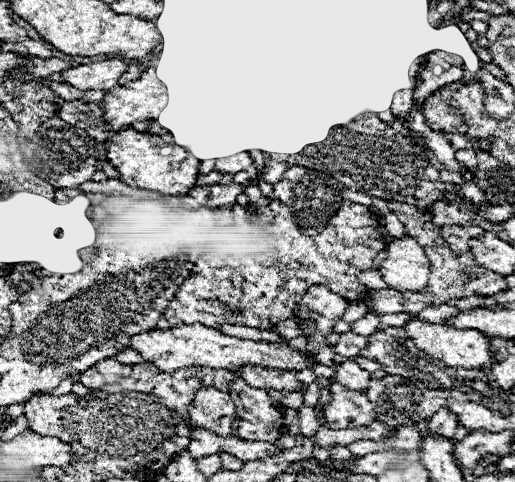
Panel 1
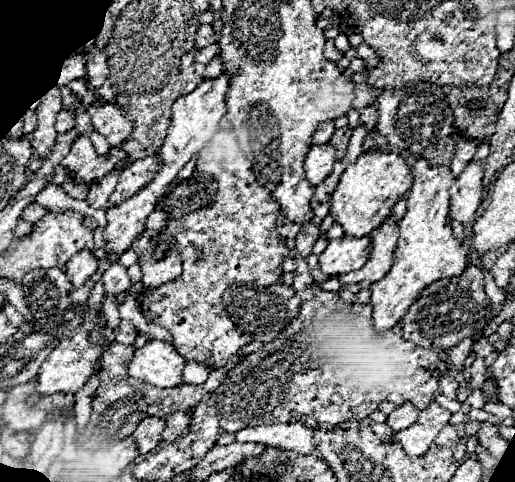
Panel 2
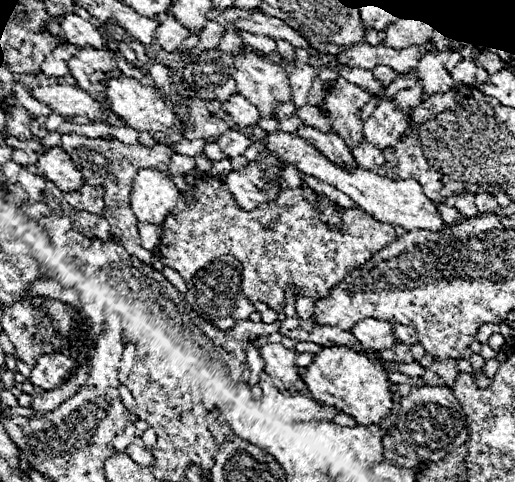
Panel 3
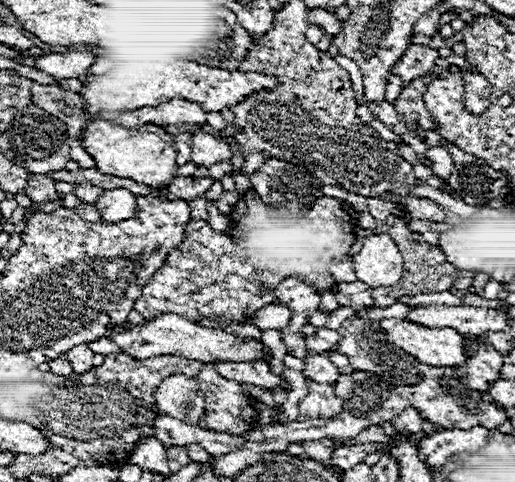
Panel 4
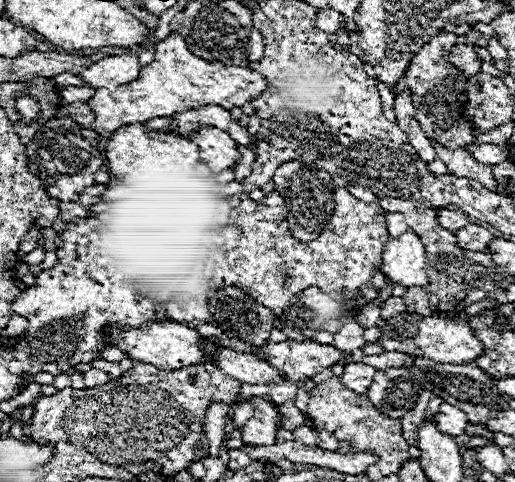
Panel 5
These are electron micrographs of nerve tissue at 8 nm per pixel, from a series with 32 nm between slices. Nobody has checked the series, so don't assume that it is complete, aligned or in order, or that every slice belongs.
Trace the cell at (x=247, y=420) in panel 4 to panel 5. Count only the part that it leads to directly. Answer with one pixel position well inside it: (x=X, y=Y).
(x=261, y=430)

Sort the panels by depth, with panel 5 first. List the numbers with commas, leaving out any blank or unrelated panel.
5, 2, 3, 1, 4

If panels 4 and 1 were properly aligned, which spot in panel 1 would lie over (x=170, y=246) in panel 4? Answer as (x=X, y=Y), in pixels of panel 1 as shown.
(x=197, y=256)

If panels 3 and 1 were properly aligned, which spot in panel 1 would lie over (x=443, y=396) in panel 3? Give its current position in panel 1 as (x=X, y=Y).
(x=62, y=182)

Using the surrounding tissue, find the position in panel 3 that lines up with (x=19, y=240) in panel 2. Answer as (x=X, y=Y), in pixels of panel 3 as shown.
(x=258, y=44)

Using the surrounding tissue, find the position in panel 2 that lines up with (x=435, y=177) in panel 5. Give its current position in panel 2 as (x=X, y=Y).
(x=218, y=431)

